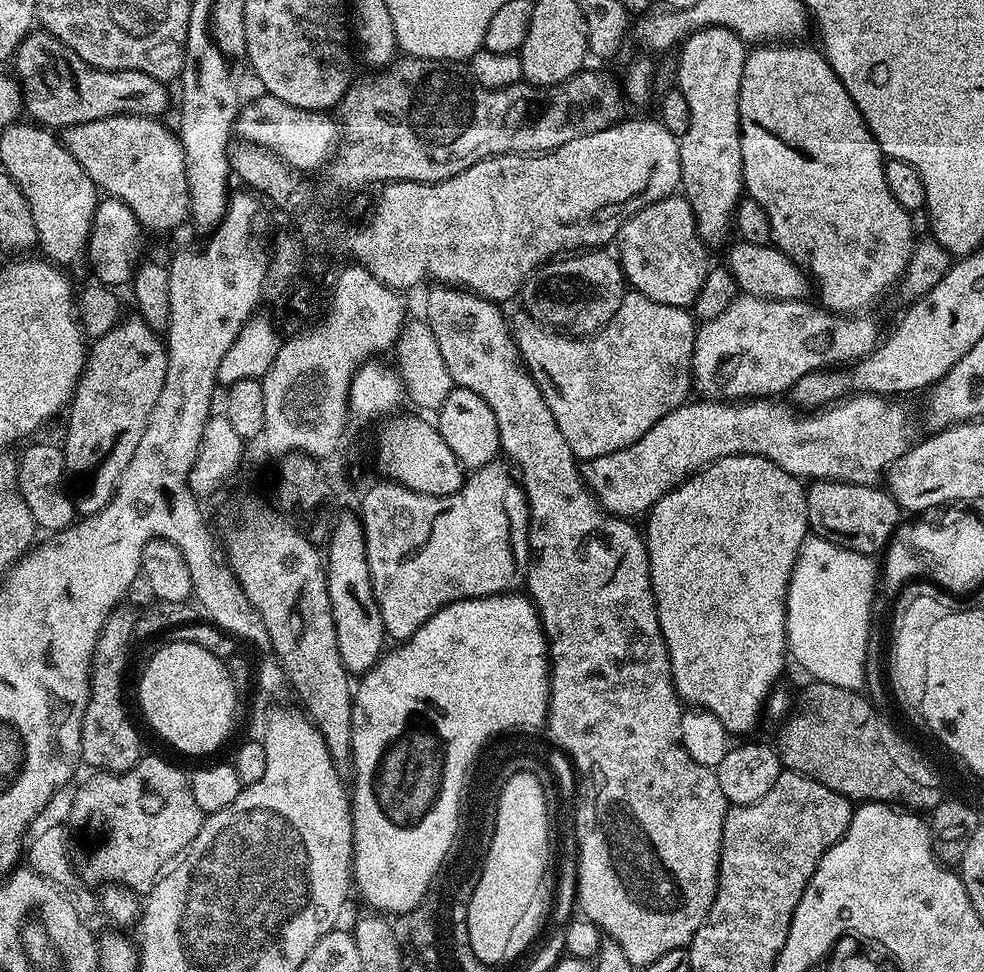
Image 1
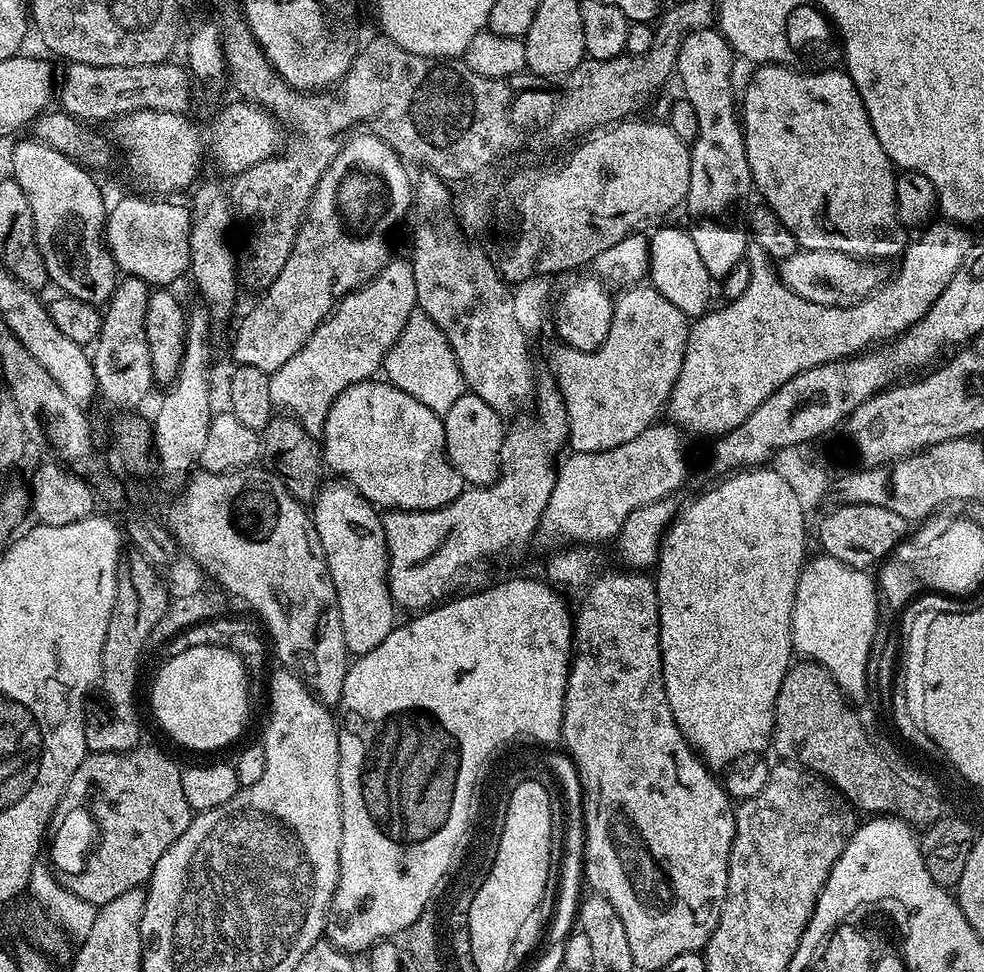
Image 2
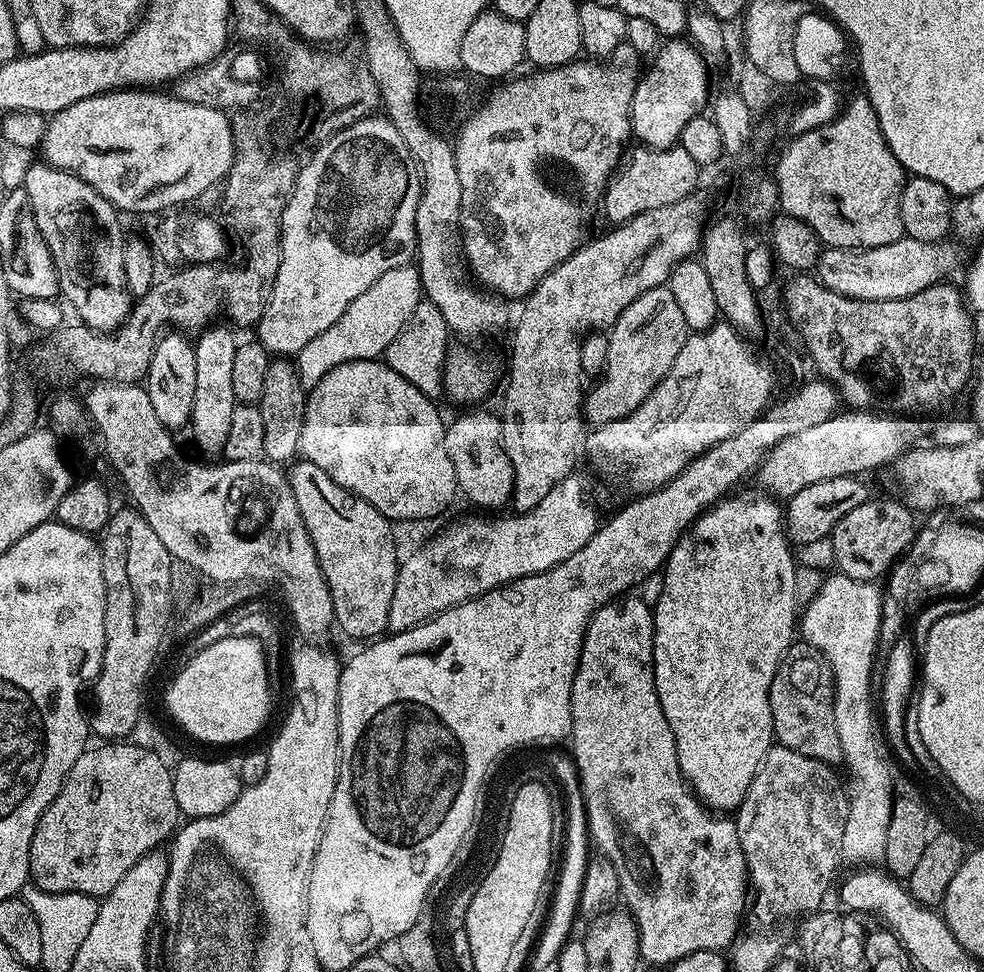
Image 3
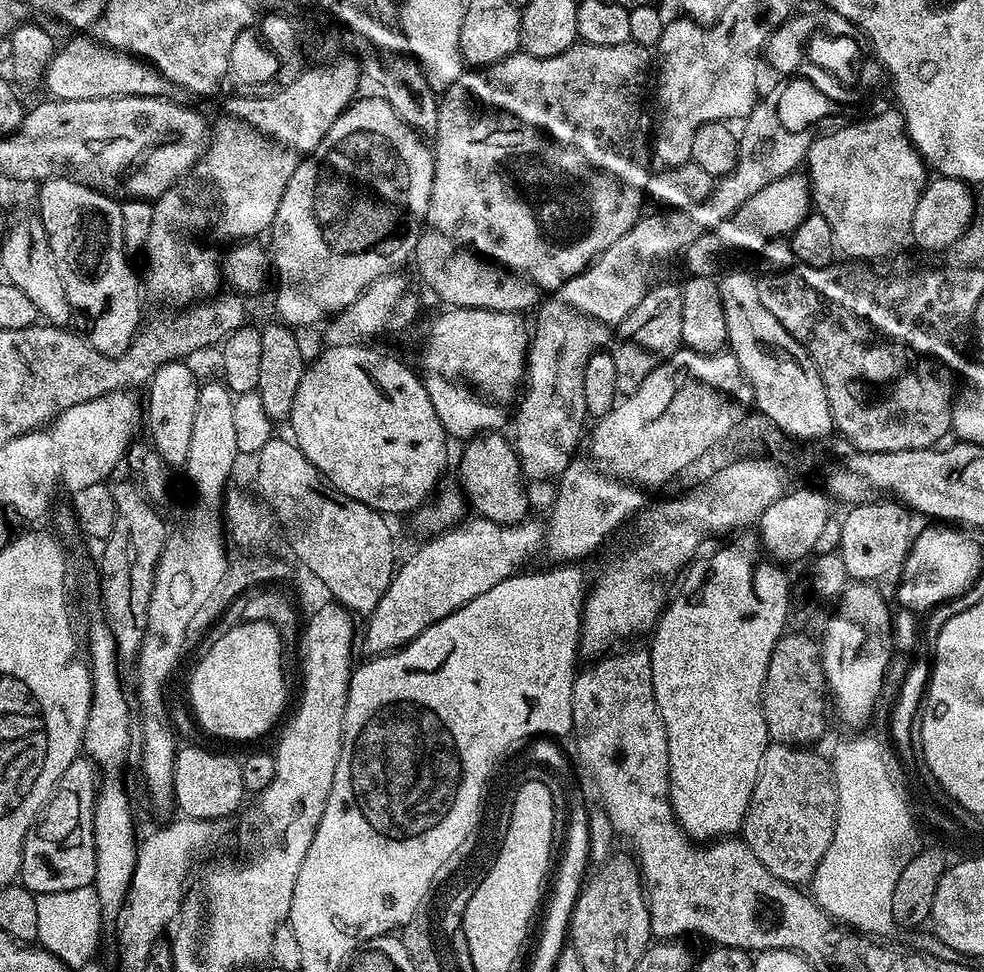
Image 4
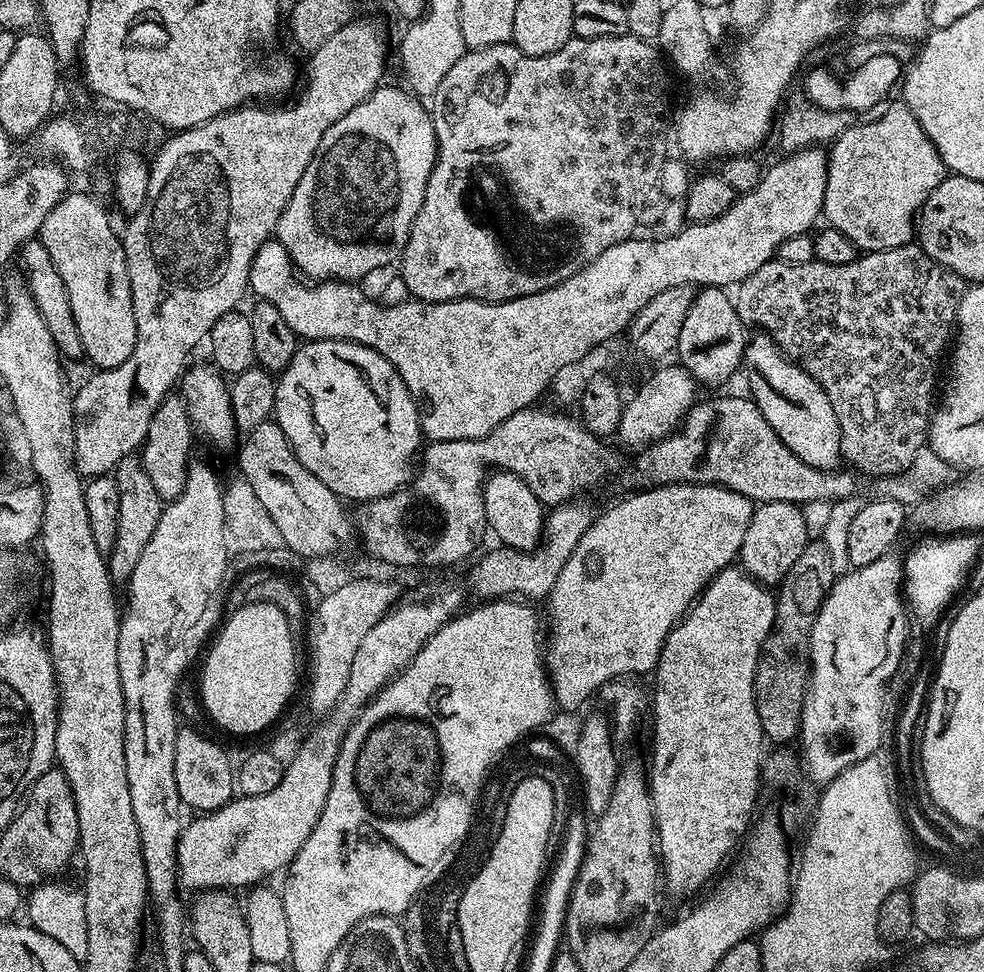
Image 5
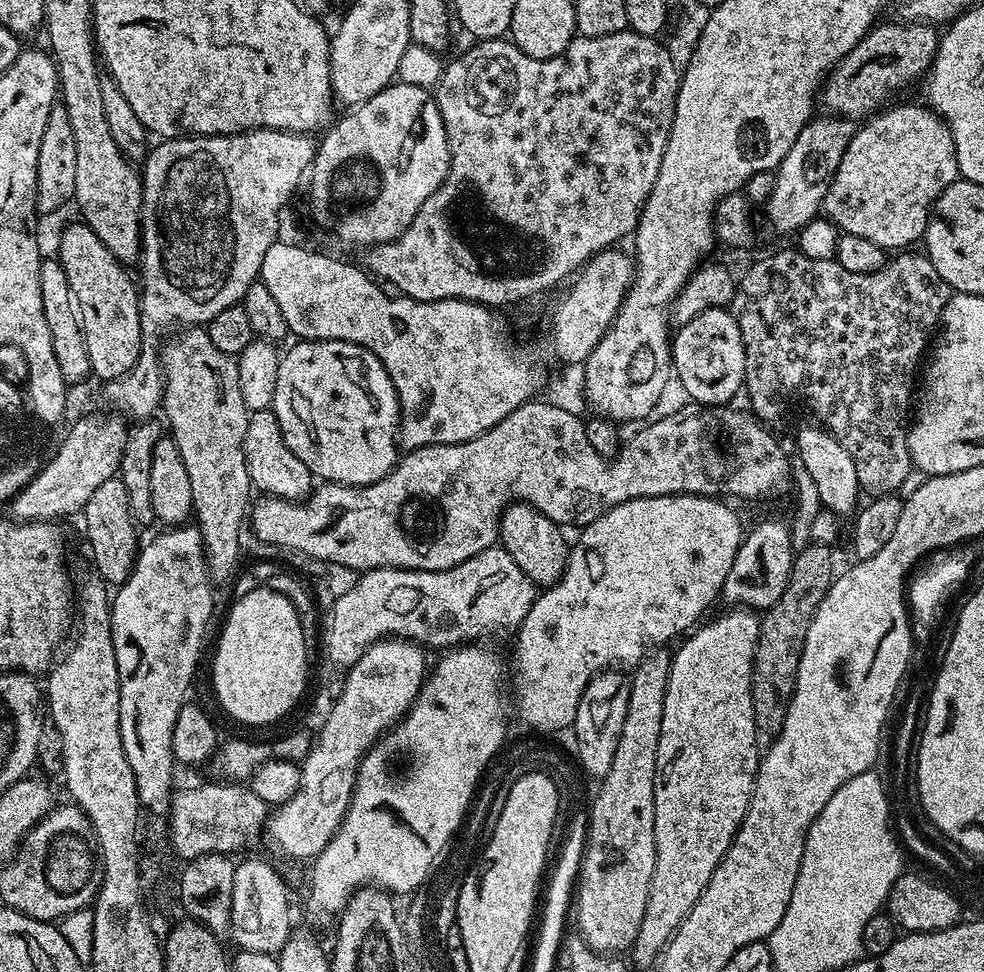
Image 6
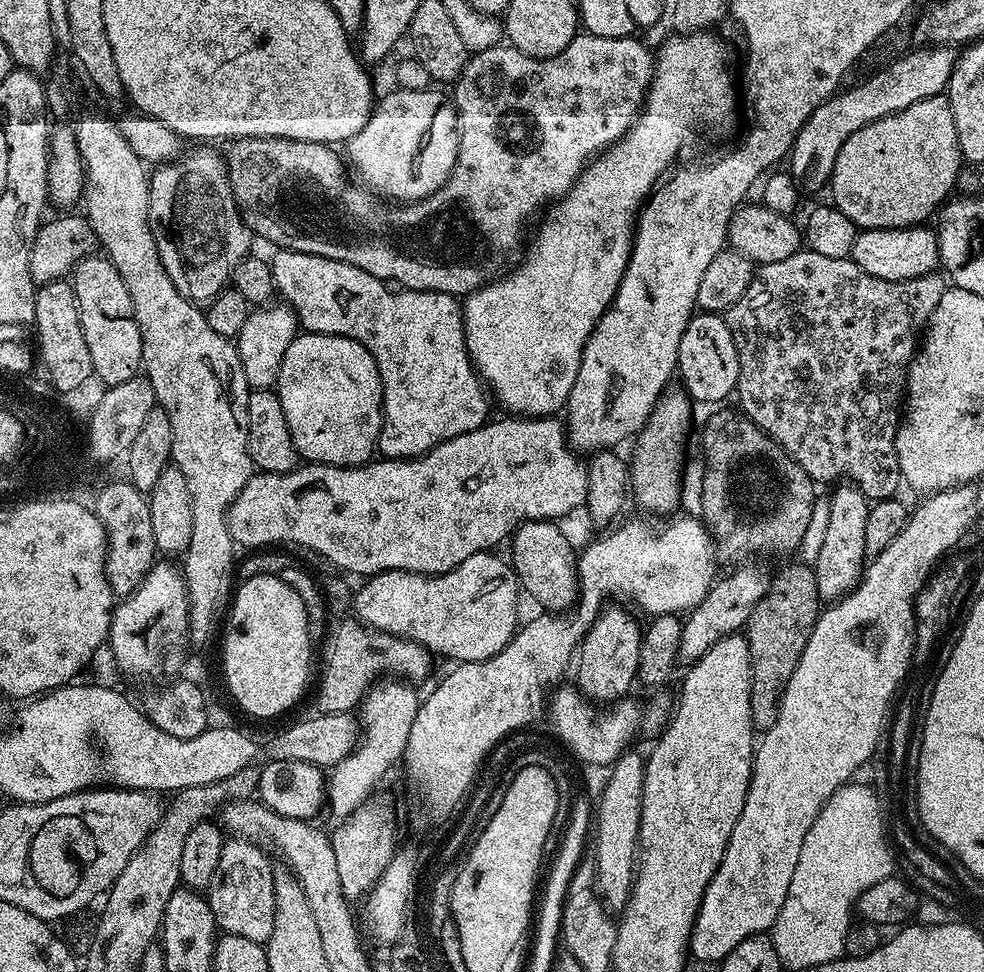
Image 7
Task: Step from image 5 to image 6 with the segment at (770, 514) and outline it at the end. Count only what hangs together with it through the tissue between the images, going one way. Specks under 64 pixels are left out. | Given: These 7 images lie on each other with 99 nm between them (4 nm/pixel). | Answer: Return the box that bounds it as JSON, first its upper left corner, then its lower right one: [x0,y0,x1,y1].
[722,520,794,610]

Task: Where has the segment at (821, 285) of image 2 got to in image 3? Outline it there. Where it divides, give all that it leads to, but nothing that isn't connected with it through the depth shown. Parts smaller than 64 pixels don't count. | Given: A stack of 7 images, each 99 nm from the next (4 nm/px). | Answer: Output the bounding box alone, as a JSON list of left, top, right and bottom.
[814,235,964,300]

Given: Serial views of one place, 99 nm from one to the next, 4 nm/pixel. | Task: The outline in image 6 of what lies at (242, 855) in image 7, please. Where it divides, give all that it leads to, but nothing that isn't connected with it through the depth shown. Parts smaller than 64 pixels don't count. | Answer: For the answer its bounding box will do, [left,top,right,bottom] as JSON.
[230,860,294,954]

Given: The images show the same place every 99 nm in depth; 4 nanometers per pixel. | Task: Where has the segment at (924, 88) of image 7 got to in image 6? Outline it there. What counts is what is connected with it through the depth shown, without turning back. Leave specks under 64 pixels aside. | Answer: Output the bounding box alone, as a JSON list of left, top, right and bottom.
[766,114,857,233]

